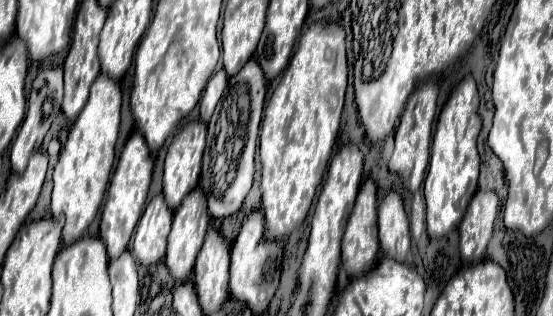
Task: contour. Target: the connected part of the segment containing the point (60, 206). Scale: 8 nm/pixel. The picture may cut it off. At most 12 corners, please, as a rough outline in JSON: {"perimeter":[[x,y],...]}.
{"perimeter":[[99,74],[53,172],[63,244],[103,202],[121,88]]}

